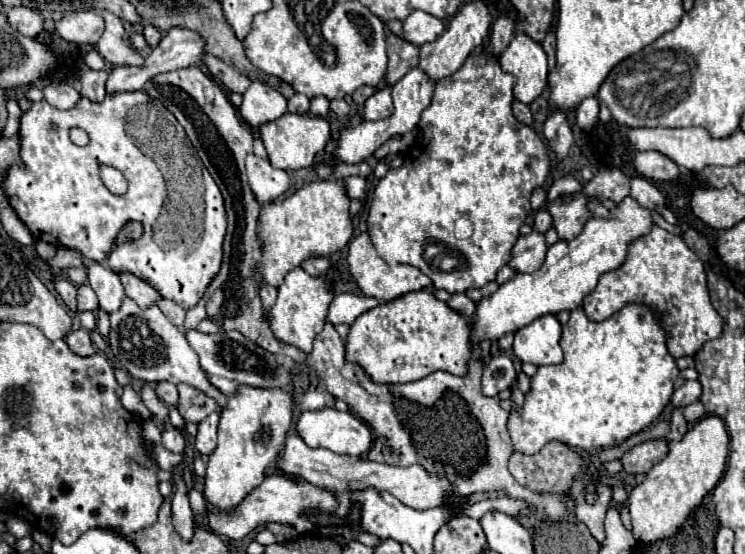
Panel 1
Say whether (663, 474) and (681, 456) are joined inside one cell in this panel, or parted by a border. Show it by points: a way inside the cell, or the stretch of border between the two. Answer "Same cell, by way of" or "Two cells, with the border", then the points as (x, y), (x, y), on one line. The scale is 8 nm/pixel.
Same cell, by way of (669, 462)

